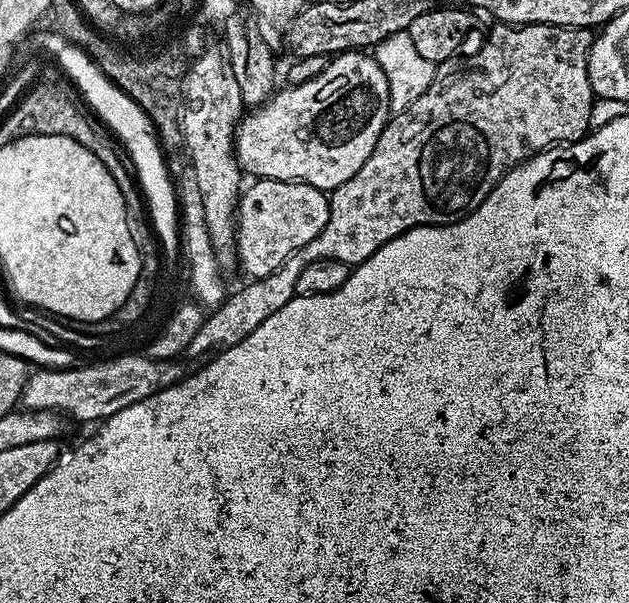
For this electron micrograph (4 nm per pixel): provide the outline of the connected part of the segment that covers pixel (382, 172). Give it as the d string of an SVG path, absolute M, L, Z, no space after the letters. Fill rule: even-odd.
M499 22L493 23L491 26L493 28L489 30L484 45L477 50L472 65L465 72L456 72L453 76L441 75L426 90L426 94L422 94L422 98L418 98L406 110L395 113L389 119L370 154L370 158L366 158L366 162L362 162L362 170L358 170L358 174L354 174L354 178L342 182L342 186L338 186L330 194L326 226L322 226L318 238L314 238L314 242L306 242L306 246L302 246L294 254L290 254L290 258L286 258L286 262L282 262L282 266L278 266L278 270L274 270L274 274L249 279L245 288L238 289L233 296L232 293L225 295L224 301L205 315L201 329L198 330L198 334L195 335L194 340L188 346L186 351L188 356L205 355L204 357L207 357L213 350L223 350L234 346L238 342L242 342L242 338L246 338L246 334L258 330L258 326L262 326L262 322L266 322L266 318L270 318L270 314L282 310L282 306L286 306L286 302L290 302L293 296L296 295L298 274L302 274L302 270L306 270L306 266L310 266L310 262L315 260L337 260L343 264L355 266L366 258L370 258L370 254L374 254L374 250L378 250L383 244L390 242L390 238L398 238L398 234L402 234L406 230L426 226L427 224L451 224L453 220L460 220L462 217L470 215L474 210L478 210L478 206L482 206L486 194L490 194L490 190L494 190L497 182L517 164L522 164L532 156L537 156L539 152L547 152L550 148L573 144L576 140L588 135L590 131L590 110L594 99L590 86L590 74L588 73L588 52L592 49L593 29L567 28L566 26L554 26L553 24L514 25Z

